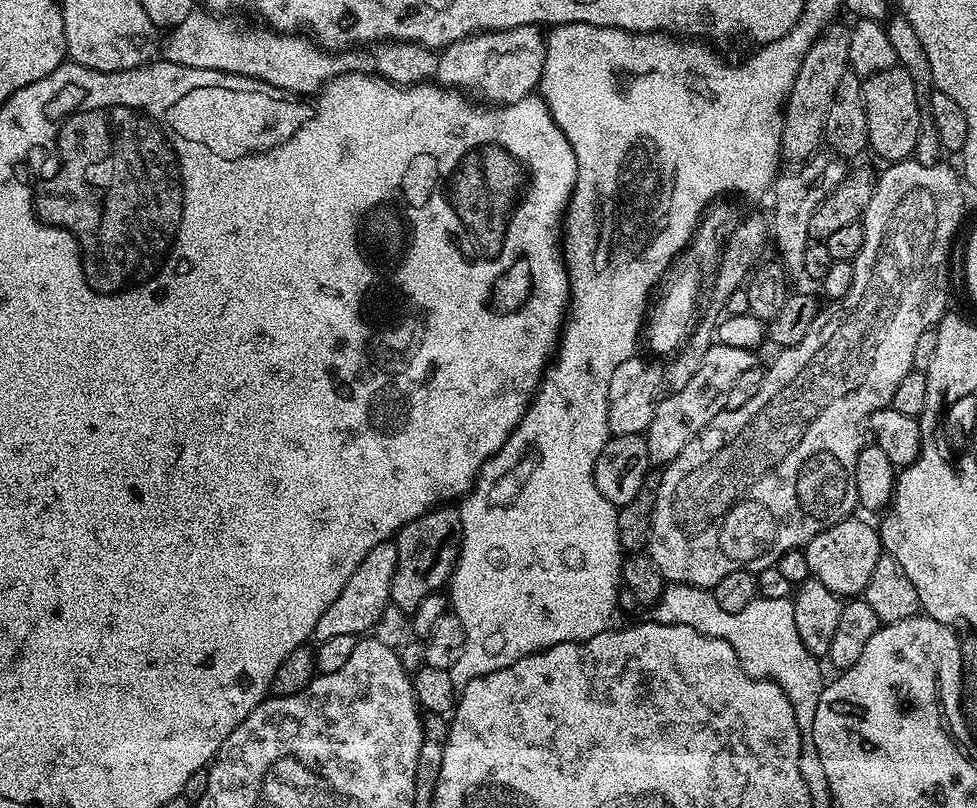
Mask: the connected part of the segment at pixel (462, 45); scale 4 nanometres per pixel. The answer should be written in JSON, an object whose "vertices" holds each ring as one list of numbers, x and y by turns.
{"vertices":[[536,26,477,32,443,48,436,57,435,79,446,88,463,90,468,94,477,92,481,101,492,106,513,104,537,91,544,70,545,43,545,33]]}

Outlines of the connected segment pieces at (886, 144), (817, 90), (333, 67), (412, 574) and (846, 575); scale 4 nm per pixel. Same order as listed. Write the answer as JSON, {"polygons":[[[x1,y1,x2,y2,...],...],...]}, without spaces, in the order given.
{"polygons":[[[902,67,882,70,863,81,866,122,868,123,868,148,876,151,884,162,899,162,913,155,918,142,922,106,915,94,910,74]],[[833,22,820,33,820,37,813,42,810,46,810,50,806,50,806,58,802,58,802,66,798,66,798,74,794,78,794,86,788,91,787,101,782,109,784,113,784,125,780,128,780,151,785,157,788,156,800,156,799,158,807,158,817,153,819,144,822,144,822,137,824,135,824,123,826,122,826,110,830,110,830,101,834,98,834,90,838,86,838,78,842,78,842,74,846,74,850,71,848,66,848,47,850,46,850,38,848,37,849,29,843,28,840,22]],[[193,10,186,22,167,33,168,45,162,52,163,59,178,66,194,66,198,70,222,70,249,76,300,98,311,97,333,76,349,71,350,64,336,60,340,58,329,54,303,35,285,34,264,26,239,28,232,20,235,19,221,18,207,10]],[[436,506,431,512,406,522,394,537,398,550,398,566,394,566,394,578,390,586,391,607,401,608,410,614,430,594,441,591,451,581,452,571,460,554,462,518,459,507]],[[845,519,822,529,803,549,809,573,822,582,826,590,834,590,834,594,841,598,856,598,863,593,882,554,879,531,873,525,871,528,866,521,856,519]]]}

